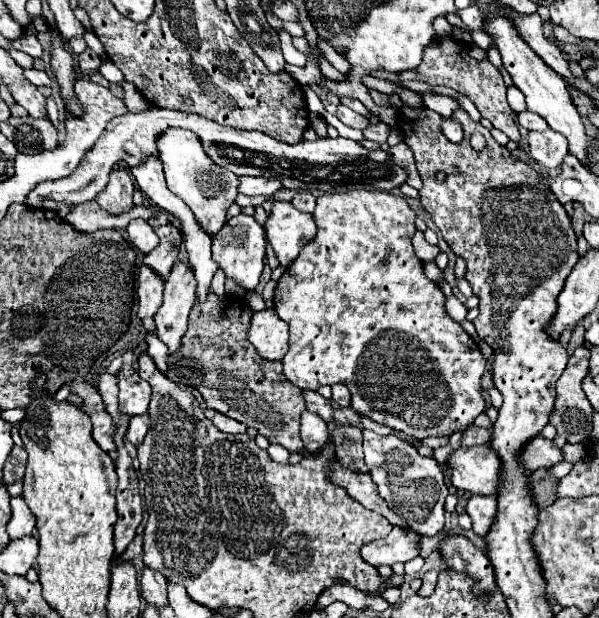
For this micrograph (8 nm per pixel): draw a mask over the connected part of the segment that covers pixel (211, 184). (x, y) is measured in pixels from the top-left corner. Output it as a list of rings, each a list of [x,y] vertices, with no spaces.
[[[168,129],[158,139],[160,161],[164,165],[166,183],[174,195],[178,195],[194,213],[198,225],[208,233],[216,235],[226,221],[226,211],[234,203],[238,191],[238,177],[224,167],[218,167],[202,149],[200,139],[184,129]]]

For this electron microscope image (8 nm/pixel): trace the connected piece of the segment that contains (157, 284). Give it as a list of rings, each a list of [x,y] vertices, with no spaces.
[[[142,265],[140,275],[138,275],[138,317],[146,319],[152,317],[158,307],[162,305],[162,291],[164,291],[164,281],[160,275],[154,275],[150,267]]]

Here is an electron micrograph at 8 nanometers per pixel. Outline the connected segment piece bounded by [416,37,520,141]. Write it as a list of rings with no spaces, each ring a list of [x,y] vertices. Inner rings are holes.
[[[438,37],[424,49],[424,59],[420,67],[416,69],[418,81],[424,81],[428,85],[446,85],[456,89],[458,93],[470,97],[470,101],[476,105],[480,115],[484,119],[490,119],[492,125],[500,131],[504,131],[512,141],[520,141],[520,131],[516,125],[516,113],[510,109],[506,101],[506,85],[500,75],[500,71],[488,61],[488,59],[472,59],[466,53],[466,45],[456,41],[454,37]]]

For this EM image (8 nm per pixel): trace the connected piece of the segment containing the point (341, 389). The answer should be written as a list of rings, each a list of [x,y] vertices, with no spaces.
[[[338,383],[338,385],[332,385],[332,401],[340,407],[348,407],[350,405],[350,391],[346,385]]]

